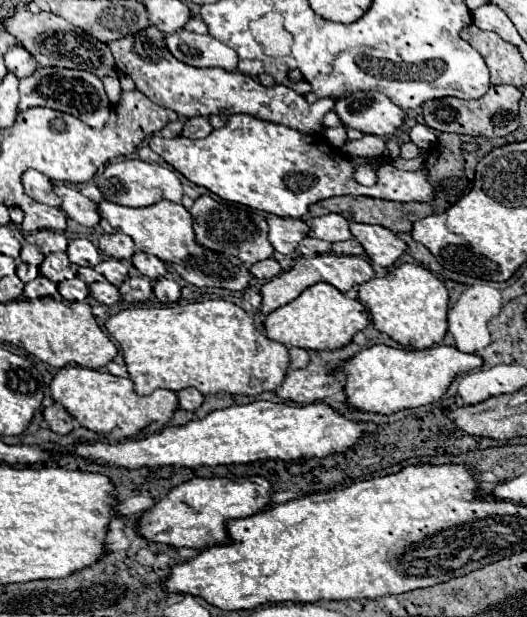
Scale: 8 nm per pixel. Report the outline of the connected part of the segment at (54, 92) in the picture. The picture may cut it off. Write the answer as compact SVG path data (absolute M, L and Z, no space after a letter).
M38 67L30 77L20 79L20 111L26 111L30 107L50 107L62 113L70 113L78 117L80 121L88 123L94 129L104 127L110 115L110 101L106 97L102 81L88 73L78 69L58 69L58 67Z

